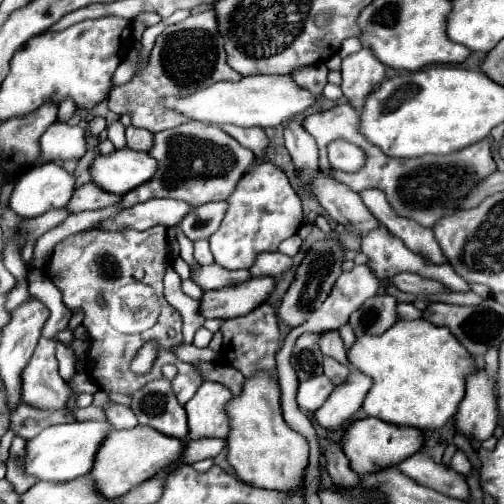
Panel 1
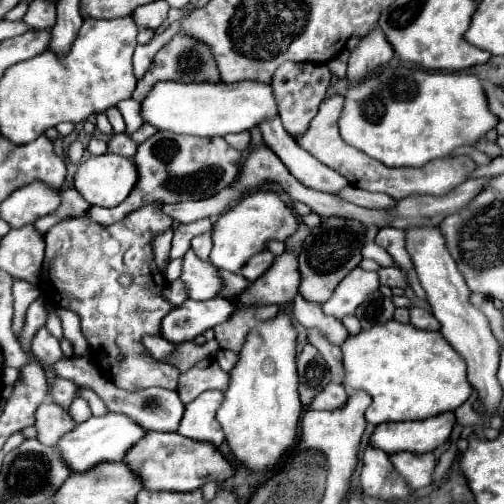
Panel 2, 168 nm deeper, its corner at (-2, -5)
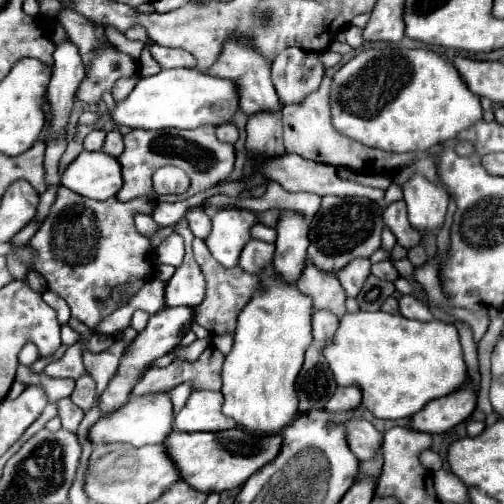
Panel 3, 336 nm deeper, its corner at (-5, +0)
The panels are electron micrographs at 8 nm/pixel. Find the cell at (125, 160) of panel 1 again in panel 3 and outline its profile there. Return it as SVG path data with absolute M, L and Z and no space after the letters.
M82 152L62 174L62 186L92 198L114 198L122 188L122 166L106 152Z

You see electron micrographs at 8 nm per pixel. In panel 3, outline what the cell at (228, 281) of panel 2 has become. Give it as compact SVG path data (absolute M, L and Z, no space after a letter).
M194 240L194 258L200 264L204 278L206 278L206 298L204 302L198 306L198 314L196 314L196 324L204 326L210 334L220 336L220 334L230 334L234 336L236 330L236 318L242 312L242 308L252 300L252 296L256 292L262 290L262 284L258 280L258 276L244 272L240 266L234 268L224 268L220 262L216 262L208 250L208 246L202 240Z

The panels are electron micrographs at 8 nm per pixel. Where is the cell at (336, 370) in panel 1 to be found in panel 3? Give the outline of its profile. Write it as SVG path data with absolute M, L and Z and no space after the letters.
M318 310L312 314L312 336L316 346L326 348L338 330L338 318L332 312Z

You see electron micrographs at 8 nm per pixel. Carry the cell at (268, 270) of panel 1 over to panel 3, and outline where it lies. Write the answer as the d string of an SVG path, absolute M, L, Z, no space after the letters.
M250 240L240 254L240 266L250 274L262 274L274 256L274 244L262 240Z

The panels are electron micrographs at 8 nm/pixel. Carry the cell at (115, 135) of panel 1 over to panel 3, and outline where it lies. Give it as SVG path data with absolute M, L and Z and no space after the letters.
M136 76L126 78L126 80L120 80L120 82L114 86L114 90L112 90L114 100L118 100L118 102L126 100L126 96L132 92L132 88L134 88L134 86L136 86Z

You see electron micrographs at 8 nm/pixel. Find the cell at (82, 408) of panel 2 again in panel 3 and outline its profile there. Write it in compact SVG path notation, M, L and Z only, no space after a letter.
M85 374L76 381L74 392L70 398L74 404L78 404L78 408L88 412L94 404L95 396L96 383L89 374Z

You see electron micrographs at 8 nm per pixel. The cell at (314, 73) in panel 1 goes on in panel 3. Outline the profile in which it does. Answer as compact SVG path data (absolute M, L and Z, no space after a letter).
M286 48L272 62L272 82L274 82L274 88L284 106L302 104L308 94L312 94L320 88L322 78L324 78L324 64L322 64L320 56L314 52L302 52L300 48Z

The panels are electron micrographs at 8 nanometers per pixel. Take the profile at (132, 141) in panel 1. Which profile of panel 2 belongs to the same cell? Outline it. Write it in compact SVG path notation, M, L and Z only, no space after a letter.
M127 133L113 135L109 139L109 151L117 153L117 155L123 155L123 157L133 157L137 153L137 143L133 143Z

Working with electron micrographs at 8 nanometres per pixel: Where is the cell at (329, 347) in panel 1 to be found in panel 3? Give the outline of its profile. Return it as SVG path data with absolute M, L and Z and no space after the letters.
M310 262L306 264L300 280L296 282L298 288L302 288L302 294L312 298L314 310L328 310L342 318L346 314L344 308L344 290L336 276L326 276L324 272L318 272Z

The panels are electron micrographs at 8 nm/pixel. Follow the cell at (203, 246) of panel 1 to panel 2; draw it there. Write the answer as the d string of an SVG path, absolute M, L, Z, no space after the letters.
M211 233L197 235L197 237L191 241L191 247L193 247L193 251L197 253L199 259L207 261L207 259L209 259L209 251L211 251Z

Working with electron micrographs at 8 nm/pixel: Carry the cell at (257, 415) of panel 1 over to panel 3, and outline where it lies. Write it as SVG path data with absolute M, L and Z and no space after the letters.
M272 268L260 274L260 280L262 280L262 294L254 296L252 302L240 312L234 334L234 348L226 356L222 368L222 380L224 380L222 414L232 418L240 428L252 432L254 436L270 436L286 428L298 414L298 394L294 384L304 364L304 352L312 344L312 332L310 332L312 300L300 294L296 286L288 286L280 282L280 278L274 274Z

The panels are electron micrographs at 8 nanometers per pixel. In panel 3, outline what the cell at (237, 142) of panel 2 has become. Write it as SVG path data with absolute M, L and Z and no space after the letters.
M224 124L224 126L218 126L216 128L216 136L222 140L222 142L230 142L234 144L238 140L238 128L234 124Z

